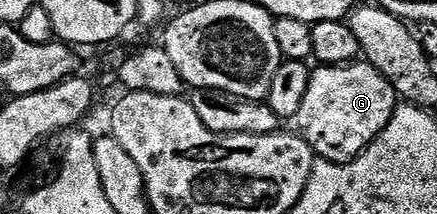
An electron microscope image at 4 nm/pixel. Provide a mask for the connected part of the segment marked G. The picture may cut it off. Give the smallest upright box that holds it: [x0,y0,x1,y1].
[298,62,396,164]

